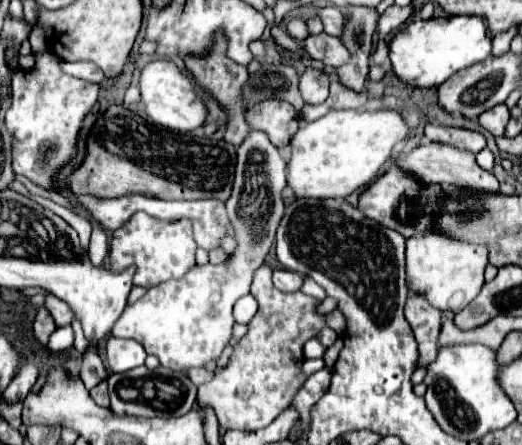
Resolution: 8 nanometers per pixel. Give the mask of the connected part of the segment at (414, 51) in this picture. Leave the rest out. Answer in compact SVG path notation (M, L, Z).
M443 16L413 20L397 32L389 44L393 74L415 88L437 88L455 72L491 56L491 34L479 16Z

